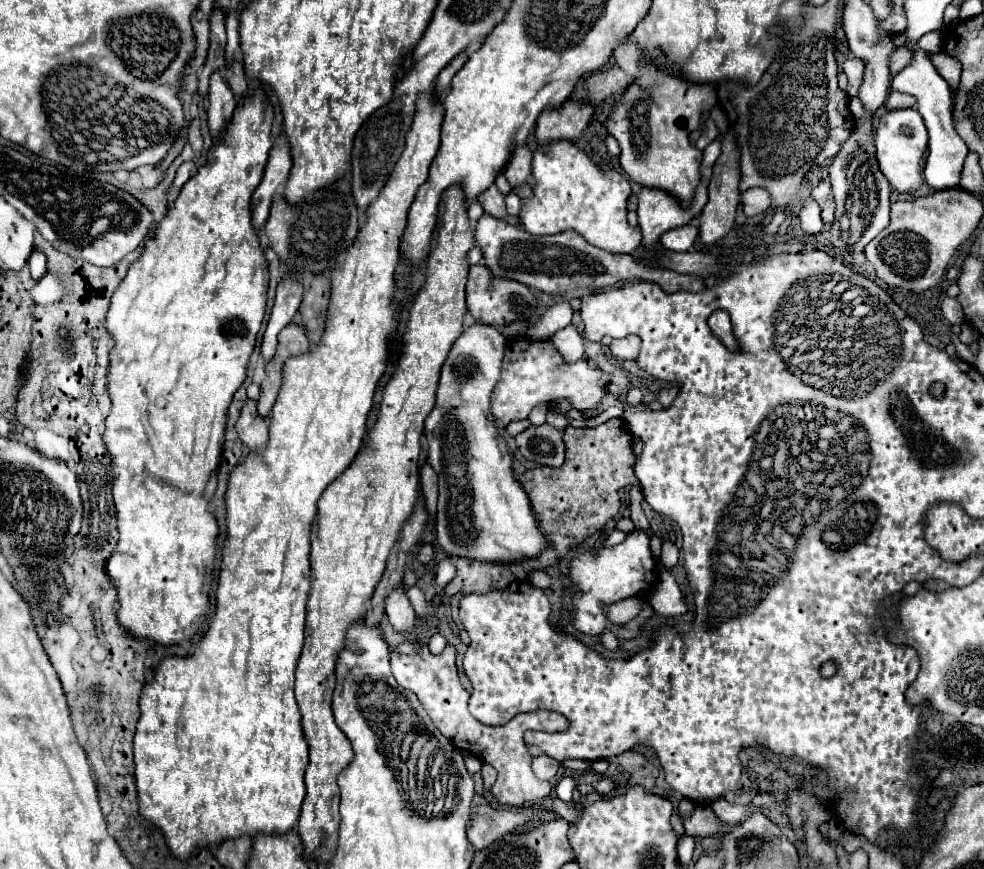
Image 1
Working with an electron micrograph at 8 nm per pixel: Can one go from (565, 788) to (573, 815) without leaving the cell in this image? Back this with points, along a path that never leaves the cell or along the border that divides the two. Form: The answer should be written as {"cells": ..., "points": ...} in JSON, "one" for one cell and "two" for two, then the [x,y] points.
{"cells":"two","points":[[554,797],[557,797],[558,799],[561,799],[565,802],[572,802],[574,790],[577,788]]}

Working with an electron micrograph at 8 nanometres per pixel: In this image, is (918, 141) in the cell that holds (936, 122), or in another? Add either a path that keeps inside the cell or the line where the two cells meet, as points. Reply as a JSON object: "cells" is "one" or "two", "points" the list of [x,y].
{"cells":"two","points":[[917,108],[923,117],[929,135],[929,145],[923,166],[925,182]]}

